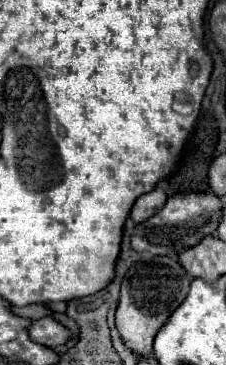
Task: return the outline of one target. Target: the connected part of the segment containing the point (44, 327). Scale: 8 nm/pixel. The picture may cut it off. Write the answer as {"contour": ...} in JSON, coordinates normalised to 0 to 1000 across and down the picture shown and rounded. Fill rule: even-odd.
{"contour":[[[181,868],[181,874],[137,879],[137,890],[119,896],[119,912],[155,940],[181,940],[181,945],[208,945],[208,951],[279,945],[314,923],[305,901],[288,901],[235,868]]]}

